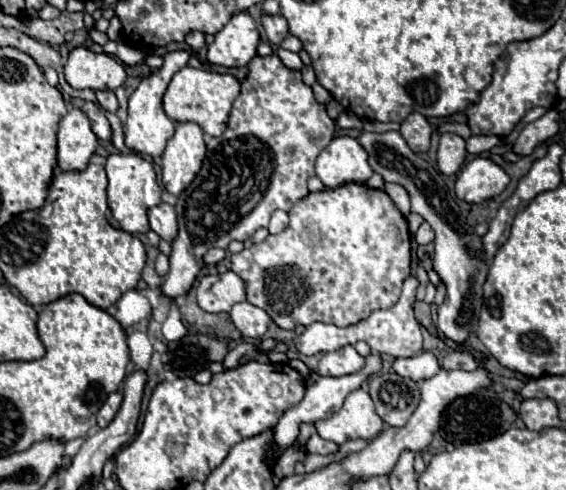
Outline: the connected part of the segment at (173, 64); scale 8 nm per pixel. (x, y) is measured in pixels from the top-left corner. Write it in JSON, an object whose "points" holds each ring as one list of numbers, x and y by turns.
{"points":[[207,47,197,49,197,51,171,51,171,53,163,55,163,67,157,69,149,79,143,79,141,85,129,97,129,119,125,123,125,145,129,149,133,149,135,153,149,155,153,159,163,155,169,137,175,133,175,123,165,115,163,105,161,105,161,99,163,99,163,93,165,93,171,77,189,63,191,55,197,55,197,57,205,60]]}

